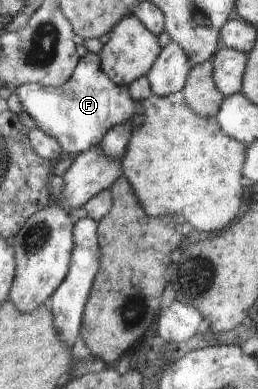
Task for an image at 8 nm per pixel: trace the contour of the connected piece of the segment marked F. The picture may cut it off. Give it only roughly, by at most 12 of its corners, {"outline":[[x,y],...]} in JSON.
{"outline":[[88,52],[66,85],[17,88],[65,155],[98,146],[137,104]]}

